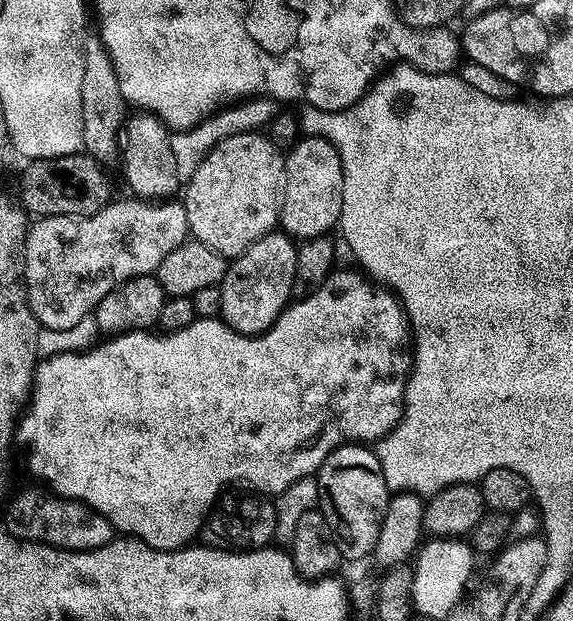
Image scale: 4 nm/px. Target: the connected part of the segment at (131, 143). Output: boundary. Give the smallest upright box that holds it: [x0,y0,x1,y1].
[119,111,181,199]

